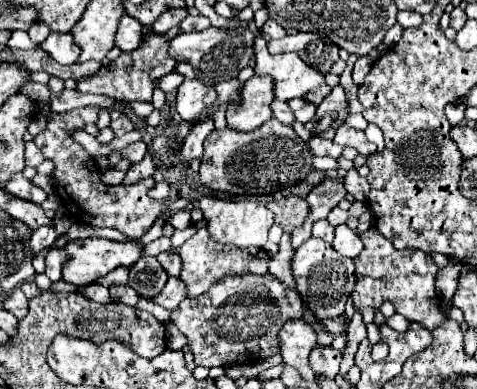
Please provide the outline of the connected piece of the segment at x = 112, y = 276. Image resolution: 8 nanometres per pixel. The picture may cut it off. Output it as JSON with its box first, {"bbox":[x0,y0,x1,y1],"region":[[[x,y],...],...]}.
{"bbox":[93,267,130,288],"region":[[[118,267],[108,273],[104,278],[100,278],[93,282],[110,288],[113,285],[125,285],[128,283],[130,267]]]}

